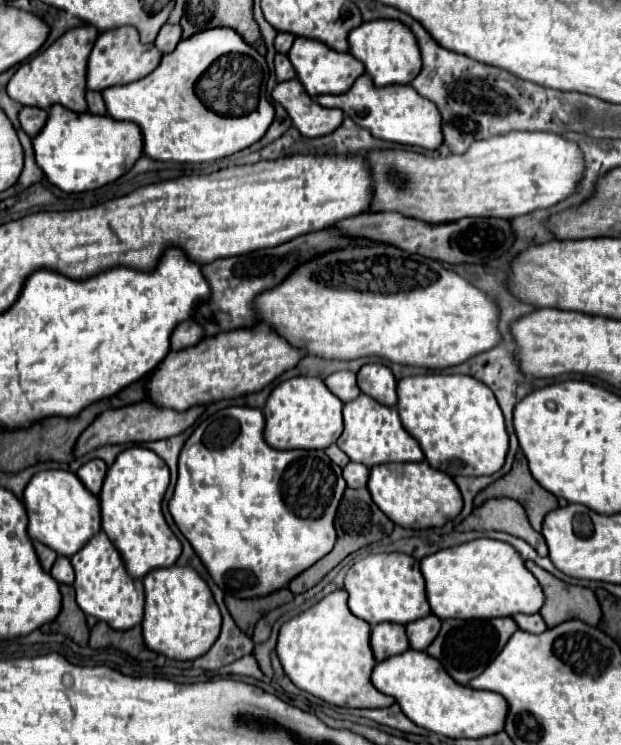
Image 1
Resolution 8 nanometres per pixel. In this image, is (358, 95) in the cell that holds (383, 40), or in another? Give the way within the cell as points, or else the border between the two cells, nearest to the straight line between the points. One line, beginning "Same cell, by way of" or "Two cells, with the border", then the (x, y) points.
Two cells, with the border (365, 74), (368, 74), (372, 78), (372, 81), (378, 87), (385, 87), (386, 85), (393, 84), (411, 84)

